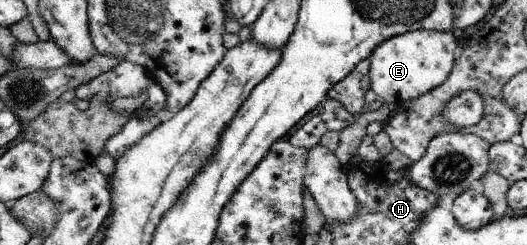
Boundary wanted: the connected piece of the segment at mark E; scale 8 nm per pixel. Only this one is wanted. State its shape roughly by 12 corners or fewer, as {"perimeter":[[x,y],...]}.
{"perimeter":[[422,29],[369,56],[372,90],[417,99],[452,74],[458,40]]}

